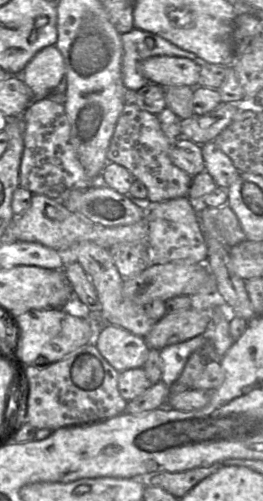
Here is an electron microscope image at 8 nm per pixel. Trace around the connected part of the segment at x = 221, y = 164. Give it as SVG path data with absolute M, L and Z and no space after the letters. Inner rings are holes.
M214 141L201 145L205 171L214 179L217 187L227 189L236 179L239 170Z

